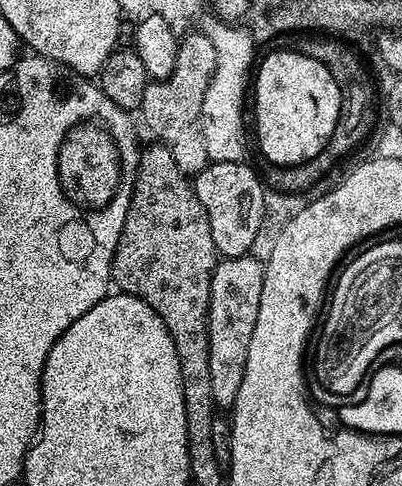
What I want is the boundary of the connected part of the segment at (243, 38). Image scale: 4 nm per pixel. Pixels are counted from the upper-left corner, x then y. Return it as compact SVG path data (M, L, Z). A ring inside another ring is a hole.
M213 21L204 27L204 34L216 45L216 69L208 89L204 93L204 105L202 106L202 132L204 133L204 146L208 149L208 157L211 163L243 162L246 156L246 131L248 135L248 119L242 116L242 102L248 99L248 80L255 66L254 39L246 35L245 26L231 25L221 21Z

